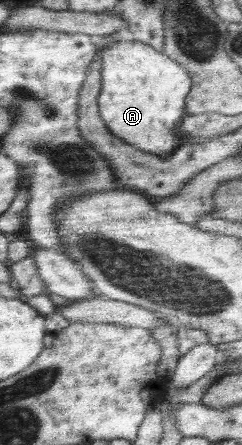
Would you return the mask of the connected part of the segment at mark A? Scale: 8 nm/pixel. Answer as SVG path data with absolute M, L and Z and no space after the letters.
M124 37L120 42L102 51L101 92L97 97L101 118L109 132L143 152L166 158L181 145L179 137L175 135L175 128L183 116L188 114L185 98L191 87L191 77L187 74L187 70L151 46L127 41Z

